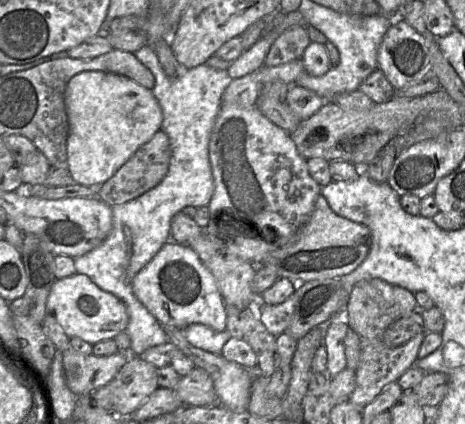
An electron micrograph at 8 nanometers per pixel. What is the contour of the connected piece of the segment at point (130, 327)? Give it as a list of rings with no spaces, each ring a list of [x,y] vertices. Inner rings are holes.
[[[146,44],[133,53],[154,76],[154,87],[151,90],[163,115],[161,131],[169,138],[171,159],[164,179],[153,189],[127,203],[112,206],[113,225],[107,238],[96,248],[74,258],[76,272],[89,276],[104,291],[110,292],[126,305],[129,321],[125,331],[130,336],[130,353],[140,356],[147,349],[169,342],[169,336],[162,329],[158,320],[138,300],[132,288],[134,277],[143,269],[171,239],[171,219],[186,206],[199,208],[208,206],[214,194],[215,183],[209,161],[209,140],[216,116],[221,107],[222,93],[230,84],[231,79],[226,70],[217,70],[207,64],[188,69],[184,66],[176,70],[176,78],[169,77],[162,67],[156,52],[150,44]]]

